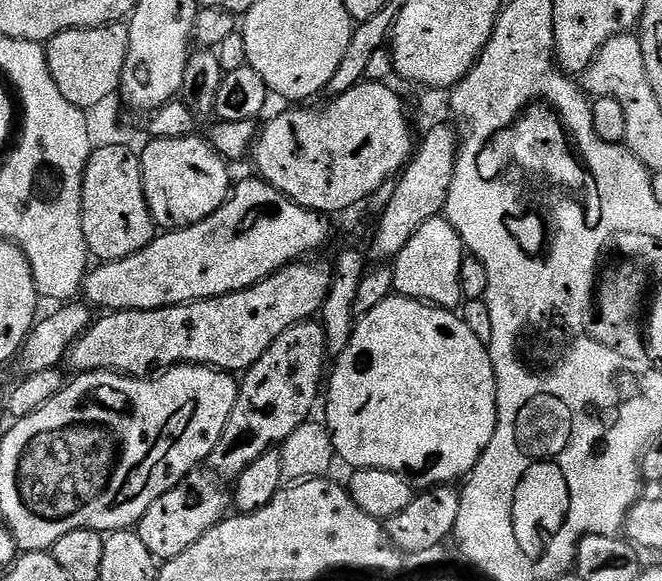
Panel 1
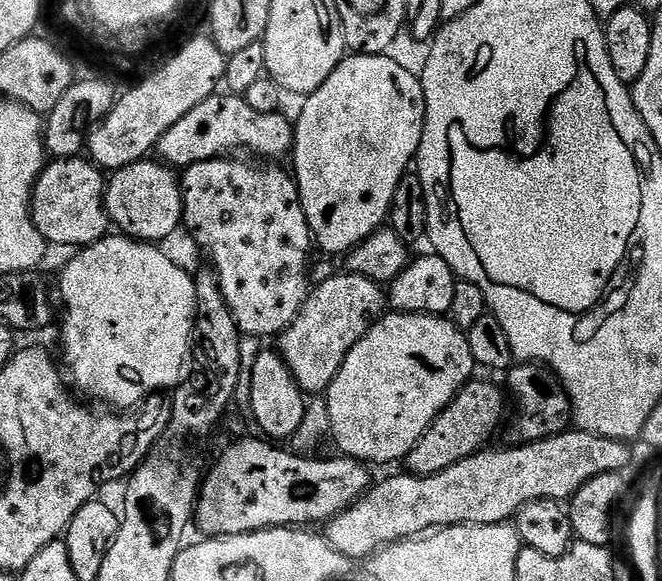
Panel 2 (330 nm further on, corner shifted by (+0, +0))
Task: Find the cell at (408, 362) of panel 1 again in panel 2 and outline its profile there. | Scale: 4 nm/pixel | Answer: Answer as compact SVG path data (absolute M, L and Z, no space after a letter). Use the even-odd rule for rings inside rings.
M389 311L380 317L373 324L372 329L352 347L350 354L346 354L346 362L342 362L342 366L338 370L338 374L334 378L334 382L328 387L326 399L328 401L328 409L330 410L330 426L332 427L330 436L343 455L349 456L352 460L359 460L365 465L372 464L392 464L395 460L403 461L409 454L410 450L414 450L414 446L422 437L428 427L442 414L442 410L446 410L446 406L464 389L464 385L473 379L474 373L477 371L478 365L474 354L470 354L470 342L466 335L465 329L459 328L457 324L452 323L451 319L445 318L443 315L430 316L418 312L397 312Z

